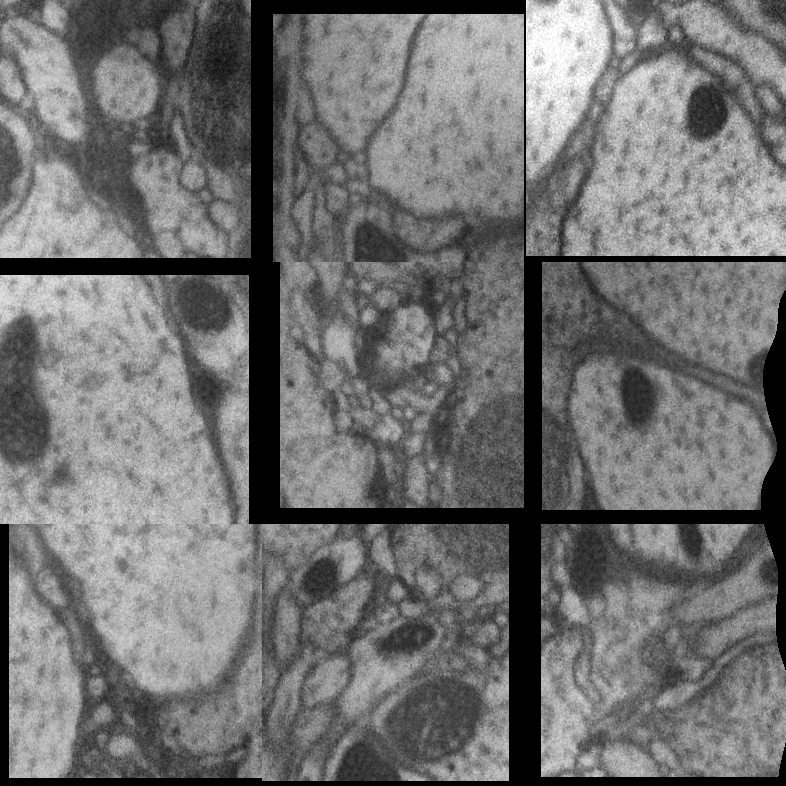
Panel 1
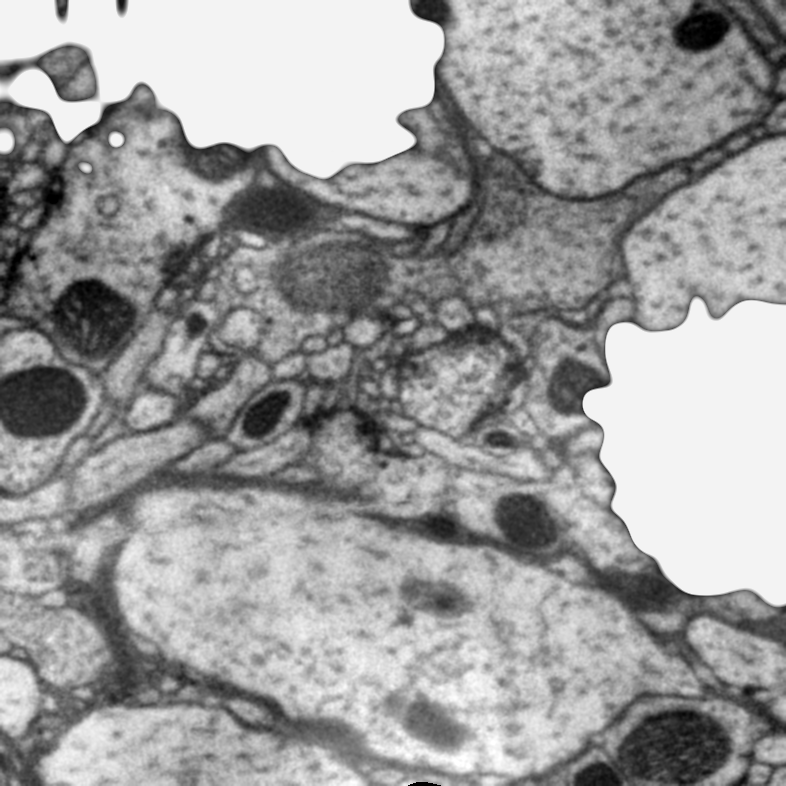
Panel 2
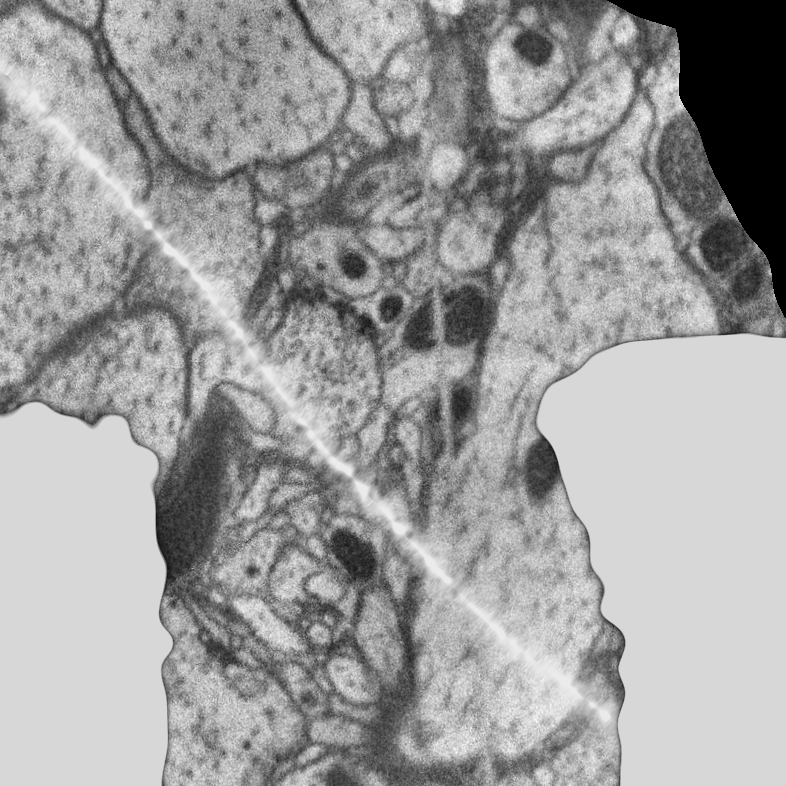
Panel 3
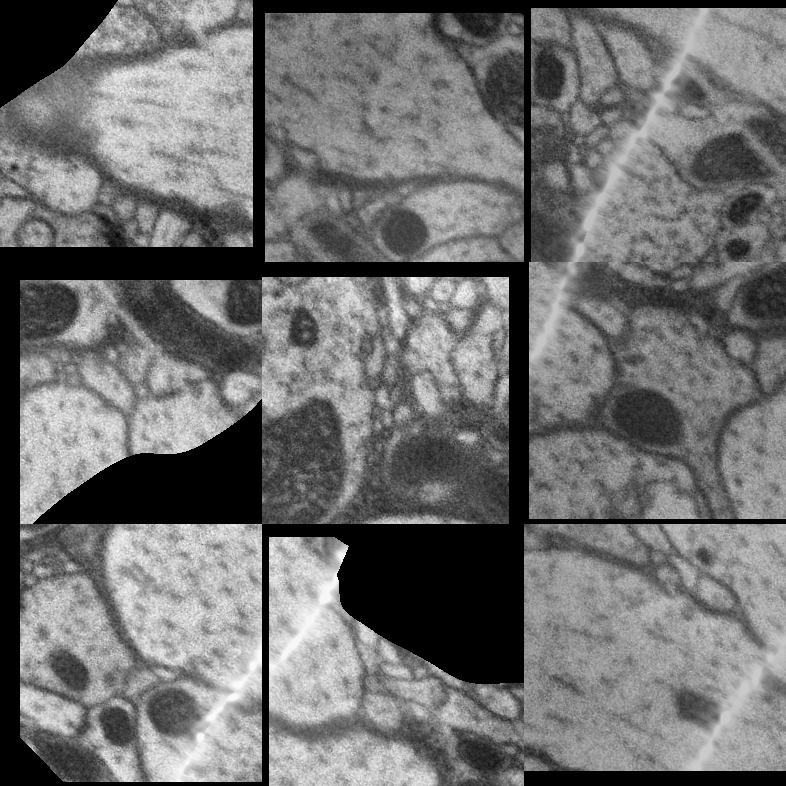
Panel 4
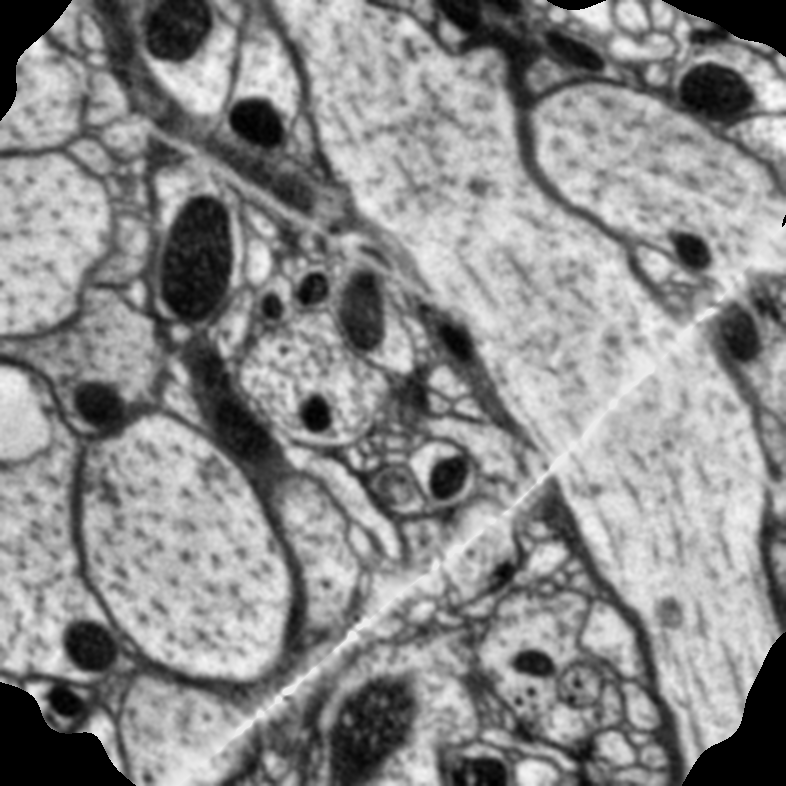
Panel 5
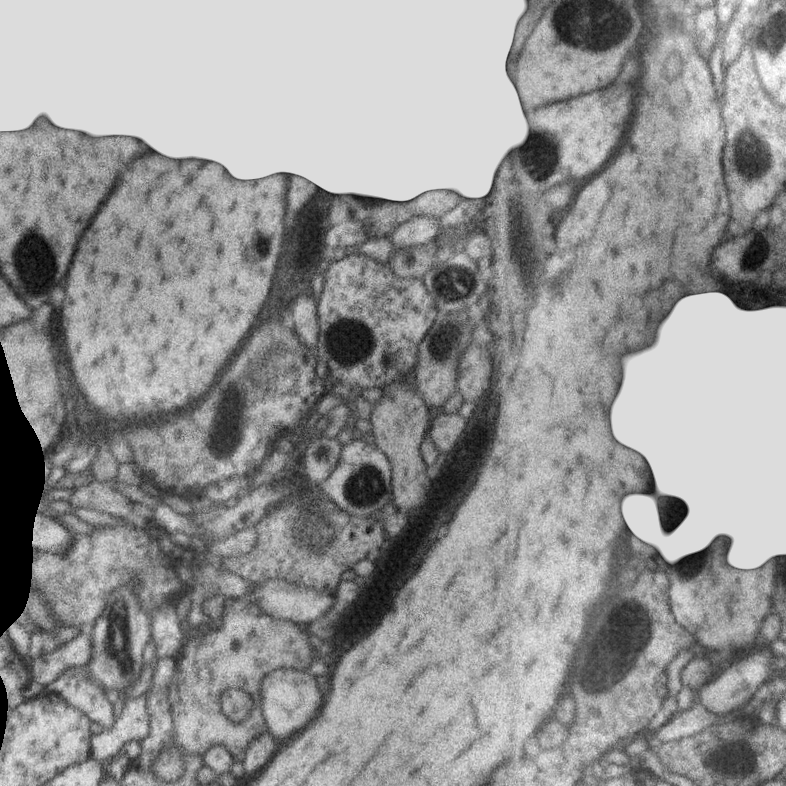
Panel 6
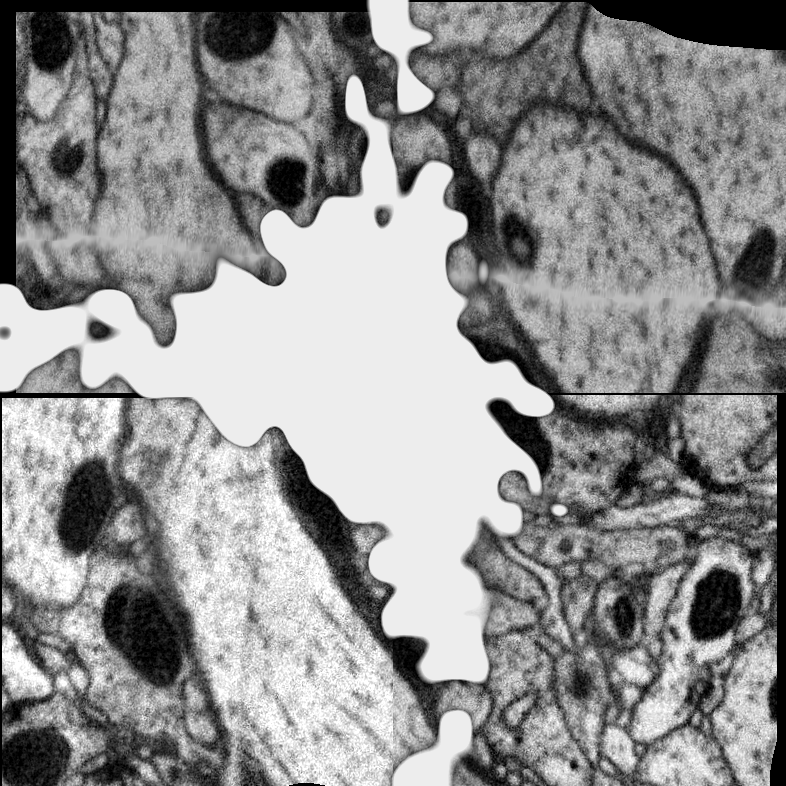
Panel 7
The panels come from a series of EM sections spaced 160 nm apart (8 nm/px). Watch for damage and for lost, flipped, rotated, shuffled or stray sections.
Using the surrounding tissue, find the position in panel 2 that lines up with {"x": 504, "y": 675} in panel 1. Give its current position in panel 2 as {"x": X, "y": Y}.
{"x": 132, "y": 262}

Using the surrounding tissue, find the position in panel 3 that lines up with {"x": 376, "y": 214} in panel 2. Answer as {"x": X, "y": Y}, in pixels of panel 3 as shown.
{"x": 170, "y": 455}

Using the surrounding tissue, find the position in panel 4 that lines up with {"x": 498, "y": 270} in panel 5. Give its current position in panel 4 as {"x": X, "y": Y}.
{"x": 724, "y": 18}

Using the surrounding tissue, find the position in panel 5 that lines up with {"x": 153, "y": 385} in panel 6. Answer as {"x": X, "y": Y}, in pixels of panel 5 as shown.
{"x": 245, "y": 598}

